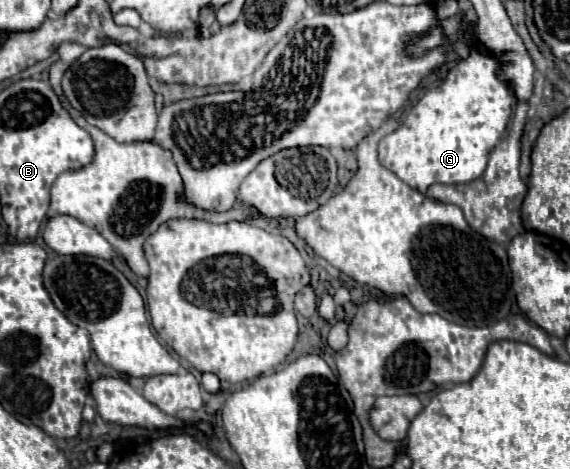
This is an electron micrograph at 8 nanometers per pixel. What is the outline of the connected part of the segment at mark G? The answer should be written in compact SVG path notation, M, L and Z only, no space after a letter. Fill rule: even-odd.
M472 27L464 33L470 55L460 59L436 89L430 89L408 113L404 123L380 141L378 159L410 187L426 193L434 183L468 183L482 175L488 153L500 141L516 101L510 85L500 79L500 61L474 41Z

